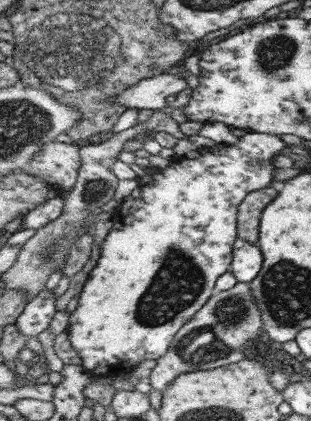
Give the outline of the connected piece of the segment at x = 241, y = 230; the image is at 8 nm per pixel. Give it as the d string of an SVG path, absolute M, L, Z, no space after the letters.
M266 187L266 191L258 190L248 194L244 201L241 201L238 212L238 235L240 239L245 239L256 244L258 241L258 229L260 229L260 217L262 211L268 203L276 199L276 191L272 187Z

